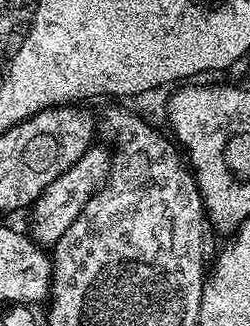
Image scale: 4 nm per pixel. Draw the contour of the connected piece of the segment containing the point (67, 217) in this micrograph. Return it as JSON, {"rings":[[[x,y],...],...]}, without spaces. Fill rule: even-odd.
{"rings":[[[95,143],[89,148],[80,158],[80,162],[76,162],[71,168],[64,170],[64,174],[60,174],[60,178],[56,178],[56,182],[49,184],[34,201],[32,211],[29,213],[31,216],[28,235],[43,248],[53,249],[60,234],[64,234],[64,230],[68,230],[68,226],[72,226],[72,222],[76,222],[76,218],[80,218],[86,203],[106,183],[110,175],[112,152],[105,143],[102,143],[103,145],[101,143]]]}

